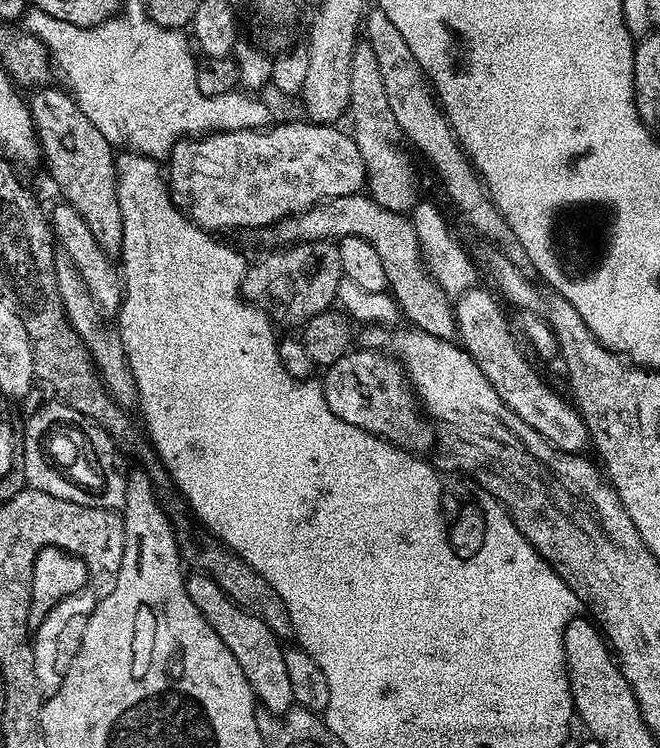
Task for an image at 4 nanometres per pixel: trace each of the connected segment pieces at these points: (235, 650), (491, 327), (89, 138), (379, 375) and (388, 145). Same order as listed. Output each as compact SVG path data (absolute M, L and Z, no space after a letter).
M203 570L189 571L184 585L190 594L190 602L202 610L202 618L214 626L218 638L226 642L226 650L238 658L238 666L242 666L242 674L246 674L246 682L250 682L259 707L268 714L283 714L293 707L294 701L290 690L290 674L286 674L284 661L285 649L280 648L281 637L274 635L270 626L249 612L243 612L228 595L221 590L218 582Z
M477 286L466 290L466 294L455 297L454 311L459 343L472 355L474 362L478 362L490 386L498 390L498 398L502 398L502 402L506 402L506 406L510 406L510 410L514 410L514 414L518 414L518 418L526 422L526 426L538 430L538 434L542 434L542 438L549 440L559 452L583 453L583 448L589 447L590 437L580 411L567 399L564 401L532 369L531 362L520 353L520 348L516 345L517 333L508 329L508 320L500 309L501 301L493 296L483 286Z
M44 86L27 101L29 111L32 112L32 121L36 127L36 137L40 140L43 167L48 167L54 183L60 187L65 201L86 218L86 226L94 238L98 238L98 246L107 256L119 257L122 250L122 209L118 206L116 193L116 156L114 146L102 138L98 126L82 114L67 91Z
M360 346L355 350L349 350L342 358L338 358L338 362L327 365L323 372L322 383L326 406L330 406L330 410L334 410L338 418L342 418L342 422L350 422L350 426L358 426L362 430L374 433L375 436L383 436L388 443L396 448L403 448L405 452L428 454L424 452L430 451L431 448L433 451L434 432L430 427L429 417L422 414L417 397L410 391L403 367L391 355Z
M367 42L357 43L353 50L353 61L350 63L350 96L347 111L352 116L352 128L350 135L352 141L358 146L358 152L364 159L364 171L366 173L366 192L373 200L377 200L380 205L391 212L401 214L411 213L413 206L418 203L416 196L416 178L412 174L412 166L408 162L407 156L400 150L392 139L398 136L394 110L390 110L390 98L386 98L386 86L384 85L384 75L378 66L378 58L374 58L372 45Z

